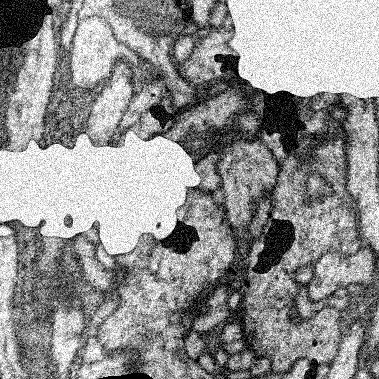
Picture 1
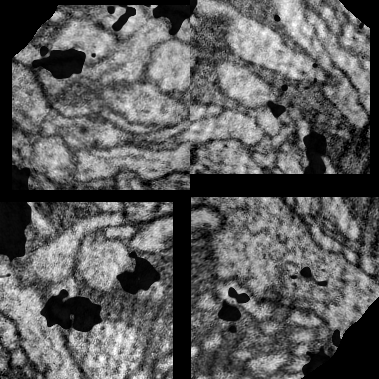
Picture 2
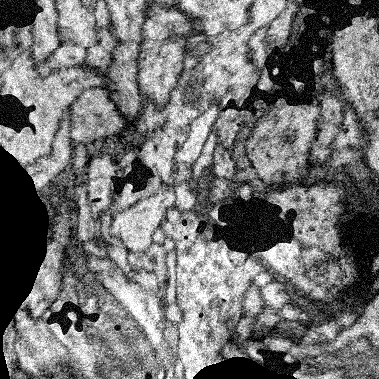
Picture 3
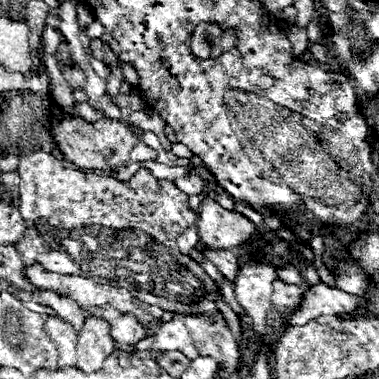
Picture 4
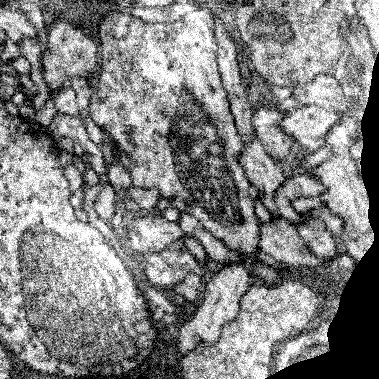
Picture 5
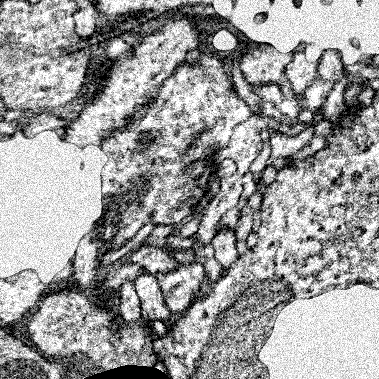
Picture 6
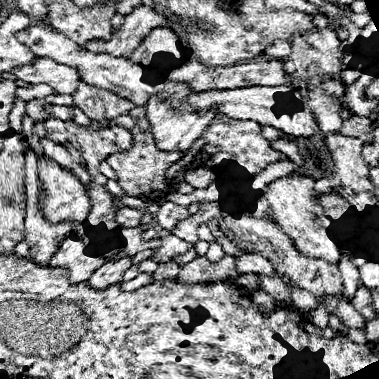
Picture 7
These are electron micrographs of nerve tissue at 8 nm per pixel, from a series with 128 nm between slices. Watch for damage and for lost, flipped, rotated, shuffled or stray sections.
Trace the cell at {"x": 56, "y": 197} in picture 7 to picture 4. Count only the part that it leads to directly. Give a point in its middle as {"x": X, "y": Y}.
{"x": 218, "y": 228}

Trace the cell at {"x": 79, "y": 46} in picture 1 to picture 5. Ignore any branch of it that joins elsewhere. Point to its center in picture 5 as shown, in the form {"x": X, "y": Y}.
{"x": 307, "y": 125}

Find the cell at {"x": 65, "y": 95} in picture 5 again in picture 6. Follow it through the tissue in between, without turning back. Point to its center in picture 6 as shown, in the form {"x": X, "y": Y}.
{"x": 259, "y": 166}

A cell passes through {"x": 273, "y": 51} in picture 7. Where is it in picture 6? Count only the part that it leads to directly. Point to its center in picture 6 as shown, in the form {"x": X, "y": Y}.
{"x": 85, "y": 17}

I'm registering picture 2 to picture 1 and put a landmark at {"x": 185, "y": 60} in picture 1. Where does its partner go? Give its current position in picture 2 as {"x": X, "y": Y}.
{"x": 84, "y": 143}

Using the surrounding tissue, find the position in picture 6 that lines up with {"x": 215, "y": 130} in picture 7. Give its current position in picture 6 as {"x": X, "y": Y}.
{"x": 163, "y": 121}

